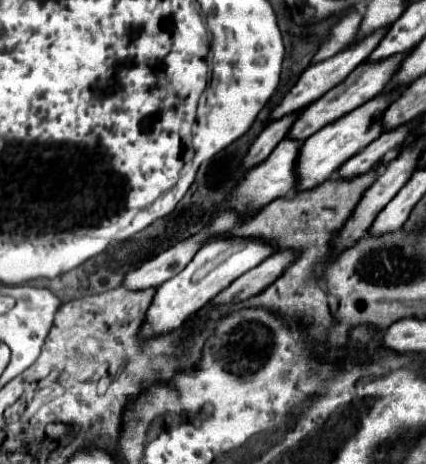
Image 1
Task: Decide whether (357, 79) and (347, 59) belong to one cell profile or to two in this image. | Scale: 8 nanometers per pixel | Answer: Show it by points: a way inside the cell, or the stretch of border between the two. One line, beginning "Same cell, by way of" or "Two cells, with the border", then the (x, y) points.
Two cells, with the border (298, 113), (310, 106), (310, 104), (320, 100), (326, 92), (344, 82), (352, 70), (365, 63)

